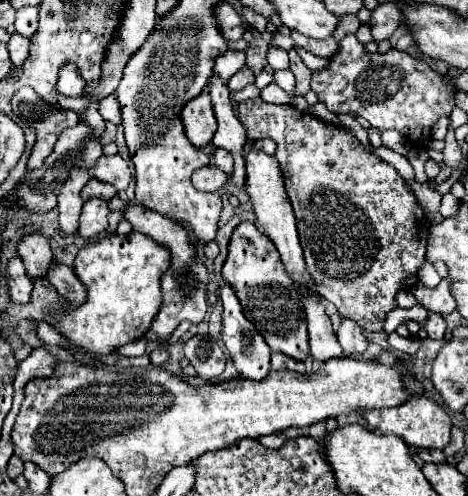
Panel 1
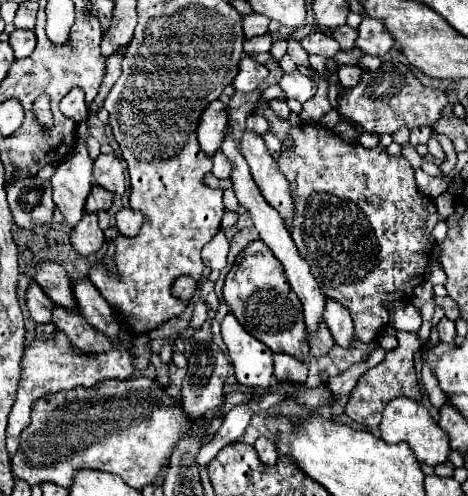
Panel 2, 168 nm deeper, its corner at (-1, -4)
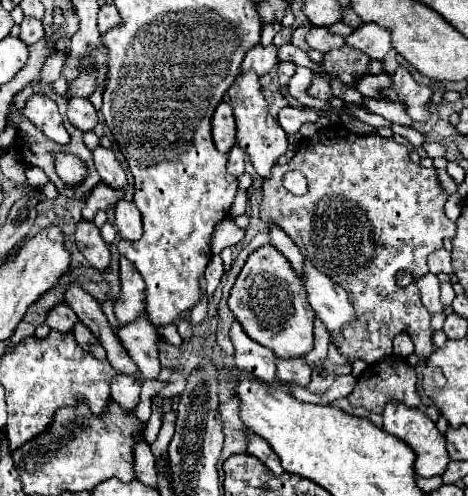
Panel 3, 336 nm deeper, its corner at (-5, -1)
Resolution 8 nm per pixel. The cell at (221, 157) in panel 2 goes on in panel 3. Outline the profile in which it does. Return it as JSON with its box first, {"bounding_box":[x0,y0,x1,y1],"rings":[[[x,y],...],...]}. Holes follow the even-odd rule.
{"bounding_box":[226,145,244,177],"rings":[[[234,145],[234,147],[230,149],[226,169],[228,169],[232,175],[236,175],[236,177],[244,173],[244,151],[242,151],[238,145]]]}

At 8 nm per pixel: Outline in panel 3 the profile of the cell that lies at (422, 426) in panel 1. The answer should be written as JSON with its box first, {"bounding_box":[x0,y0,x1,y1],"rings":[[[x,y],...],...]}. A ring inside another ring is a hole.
{"bounding_box":[382,401,450,477],"rings":[[[390,401],[382,413],[384,417],[384,431],[402,439],[404,443],[408,443],[414,453],[418,455],[416,457],[416,473],[422,475],[422,477],[432,477],[432,475],[442,475],[446,465],[450,463],[450,457],[448,457],[448,451],[446,451],[446,439],[444,435],[438,431],[436,423],[430,421],[430,417],[426,413],[422,413],[420,409],[414,409],[414,407],[408,407],[400,401]]]}

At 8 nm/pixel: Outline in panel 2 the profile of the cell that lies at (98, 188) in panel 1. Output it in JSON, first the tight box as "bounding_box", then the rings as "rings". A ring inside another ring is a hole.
{"bounding_box":[86,186,112,212],"rings":[[[94,186],[90,190],[90,196],[86,200],[86,212],[100,212],[100,210],[108,210],[112,204],[112,192],[106,192],[100,186]]]}

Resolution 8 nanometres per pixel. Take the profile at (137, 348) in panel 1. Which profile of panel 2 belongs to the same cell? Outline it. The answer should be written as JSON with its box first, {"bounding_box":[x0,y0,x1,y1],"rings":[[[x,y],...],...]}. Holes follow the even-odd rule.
{"bounding_box":[6,330,134,456],"rings":[[[56,330],[56,334],[50,340],[38,340],[34,338],[30,344],[24,346],[24,356],[22,356],[22,364],[20,364],[20,382],[18,382],[18,392],[16,392],[16,400],[12,406],[12,412],[8,416],[8,428],[6,428],[6,446],[8,446],[8,454],[14,456],[16,448],[18,448],[18,440],[20,440],[20,432],[30,424],[30,410],[32,404],[42,398],[44,394],[54,394],[54,392],[64,392],[64,390],[72,390],[76,386],[84,386],[90,388],[102,380],[108,378],[116,378],[116,380],[128,380],[134,374],[134,366],[132,366],[132,354],[124,348],[116,350],[112,348],[106,354],[94,354],[94,356],[86,356],[86,354],[76,354],[70,340],[66,338],[64,332]]]}

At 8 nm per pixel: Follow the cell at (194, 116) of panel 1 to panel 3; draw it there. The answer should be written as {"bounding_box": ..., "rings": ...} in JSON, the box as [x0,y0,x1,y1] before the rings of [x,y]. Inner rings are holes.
{"bounding_box":[212,101,236,153],"rings":[[[222,101],[214,111],[212,137],[214,137],[214,145],[220,153],[228,153],[230,147],[236,143],[234,113],[232,113],[232,107],[226,101]]]}

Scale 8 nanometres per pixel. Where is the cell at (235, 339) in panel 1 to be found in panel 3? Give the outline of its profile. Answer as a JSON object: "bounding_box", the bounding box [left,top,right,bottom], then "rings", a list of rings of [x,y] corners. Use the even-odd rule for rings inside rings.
{"bounding_box":[230,321,276,383],"rings":[[[238,321],[232,323],[230,339],[236,349],[236,355],[234,355],[236,367],[242,373],[248,373],[262,383],[272,383],[276,379],[276,369],[274,369],[276,355],[272,349],[250,339]]]}

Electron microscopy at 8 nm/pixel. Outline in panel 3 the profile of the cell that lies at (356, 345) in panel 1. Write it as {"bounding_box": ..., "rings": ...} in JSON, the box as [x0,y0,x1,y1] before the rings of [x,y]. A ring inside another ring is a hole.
{"bounding_box":[304,259,354,331],"rings":[[[306,259],[304,263],[304,277],[306,277],[306,291],[308,301],[316,315],[322,319],[328,331],[340,331],[354,319],[354,309],[348,299],[348,293],[340,289],[340,285],[334,285],[328,277],[322,277],[314,265]]]}

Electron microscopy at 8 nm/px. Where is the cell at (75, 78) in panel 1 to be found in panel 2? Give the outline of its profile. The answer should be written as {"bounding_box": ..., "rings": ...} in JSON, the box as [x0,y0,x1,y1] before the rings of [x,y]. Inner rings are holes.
{"bounding_box":[60,88,88,122],"rings":[[[72,88],[70,94],[66,94],[66,98],[62,98],[60,110],[66,118],[70,118],[74,122],[88,120],[88,108],[84,102],[84,92],[80,92],[80,88]]]}

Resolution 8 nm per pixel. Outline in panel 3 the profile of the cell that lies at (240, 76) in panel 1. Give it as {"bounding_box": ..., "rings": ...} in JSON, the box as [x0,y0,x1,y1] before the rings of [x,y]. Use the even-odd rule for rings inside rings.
{"bounding_box":[242,45,278,77],"rings":[[[270,45],[270,47],[254,47],[246,53],[244,57],[244,63],[242,63],[242,71],[254,71],[258,77],[264,77],[268,75],[274,65],[278,63],[278,57],[276,57],[276,47]]]}

